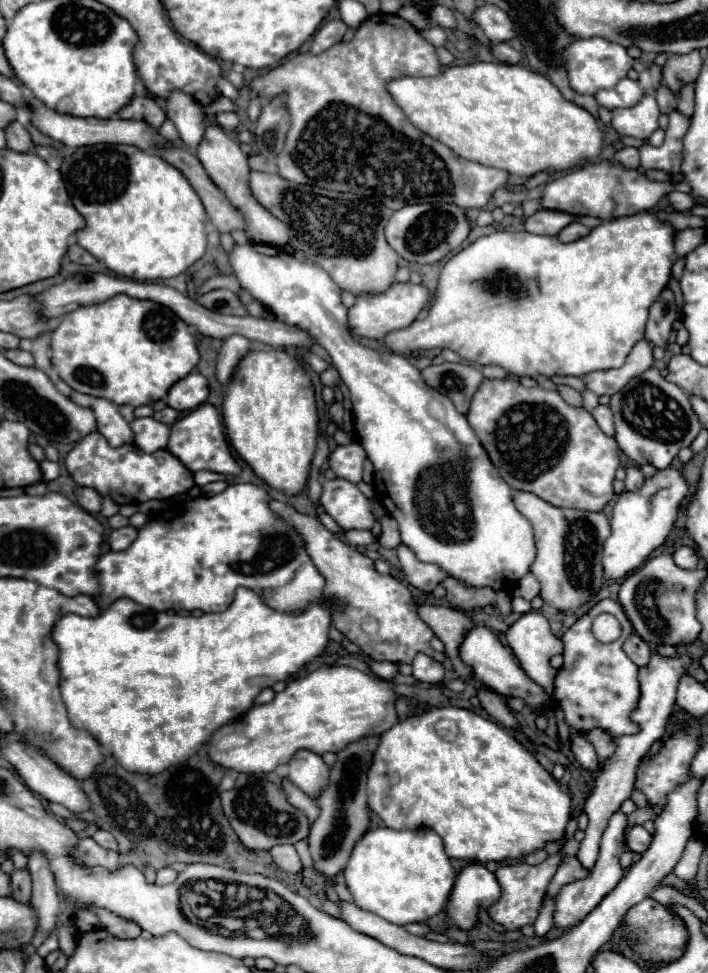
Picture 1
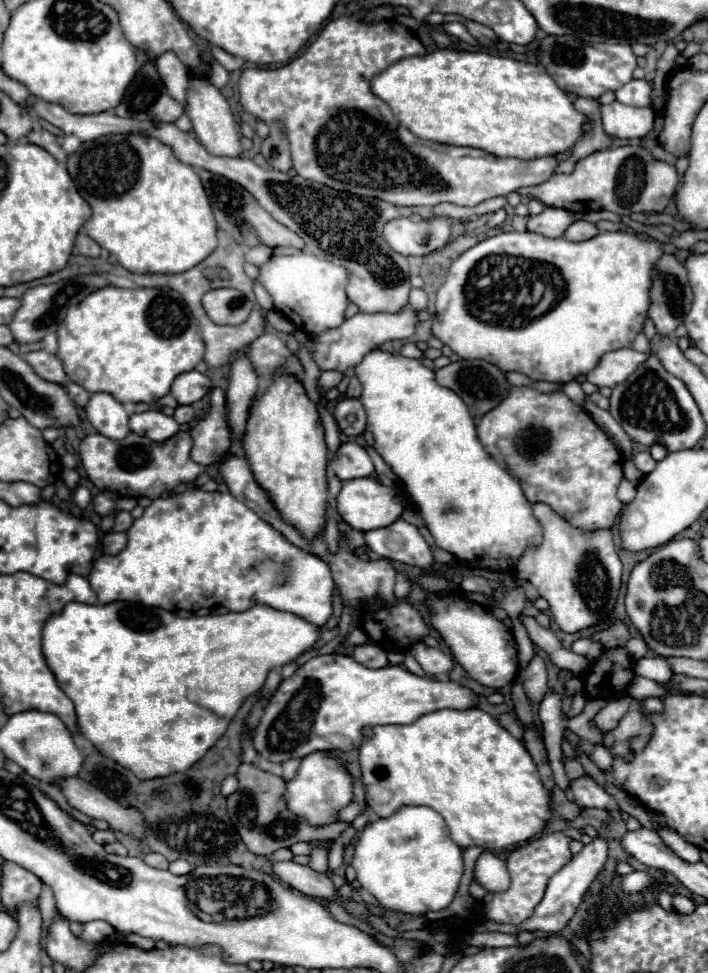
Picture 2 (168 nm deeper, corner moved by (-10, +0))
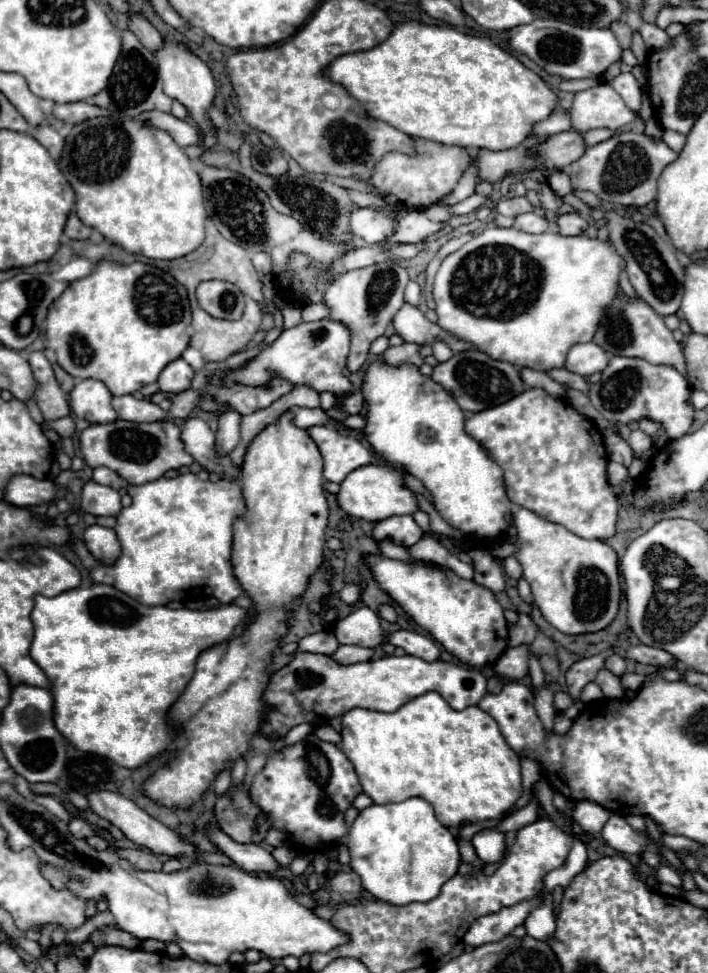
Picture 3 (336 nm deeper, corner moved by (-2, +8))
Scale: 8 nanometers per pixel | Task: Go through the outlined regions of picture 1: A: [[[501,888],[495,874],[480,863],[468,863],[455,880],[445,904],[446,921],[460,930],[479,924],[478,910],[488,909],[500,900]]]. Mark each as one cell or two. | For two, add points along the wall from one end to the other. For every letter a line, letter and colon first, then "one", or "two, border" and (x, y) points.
A: one

